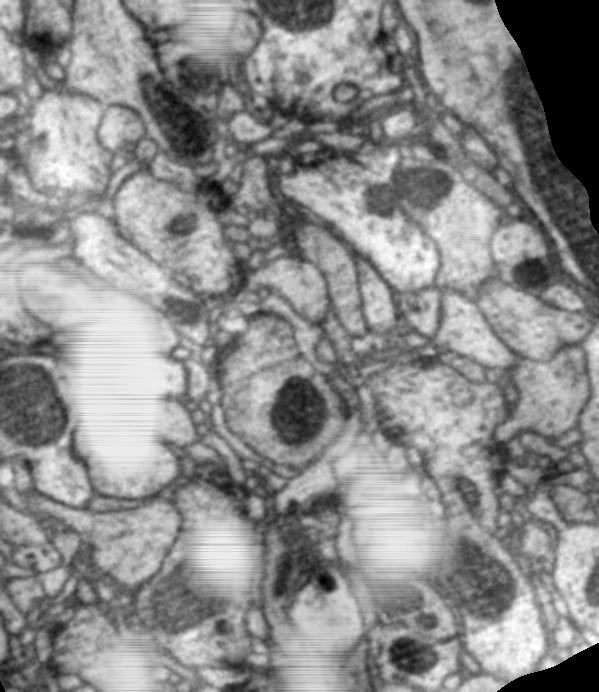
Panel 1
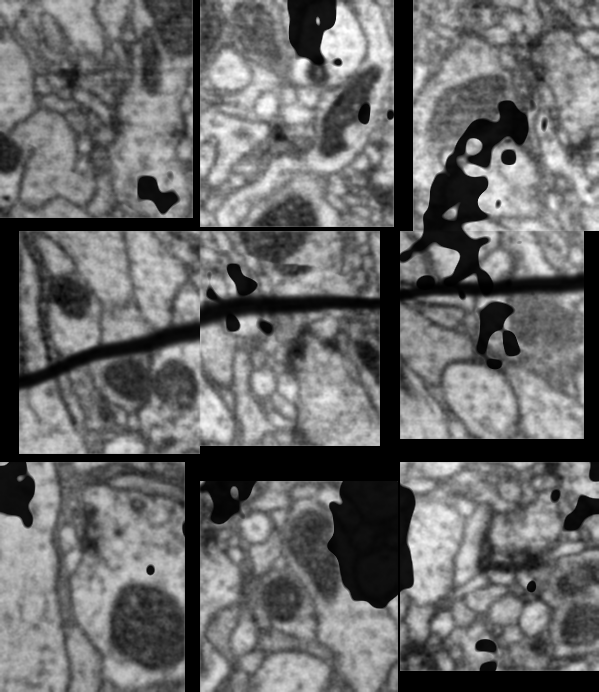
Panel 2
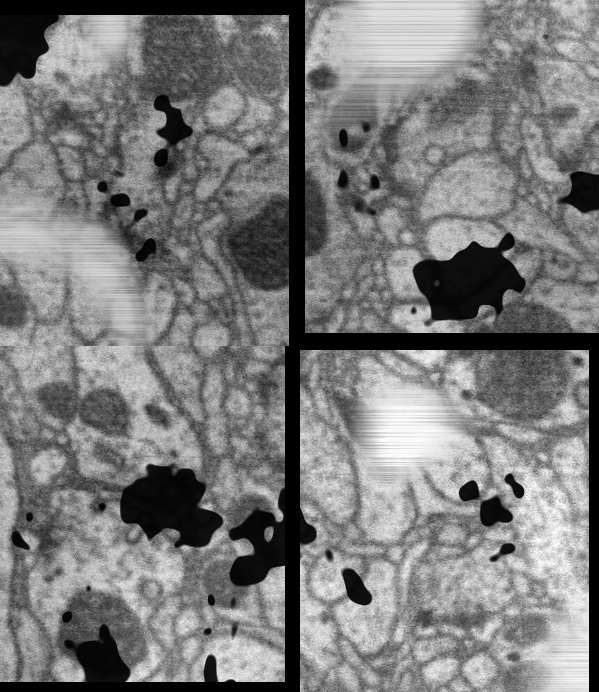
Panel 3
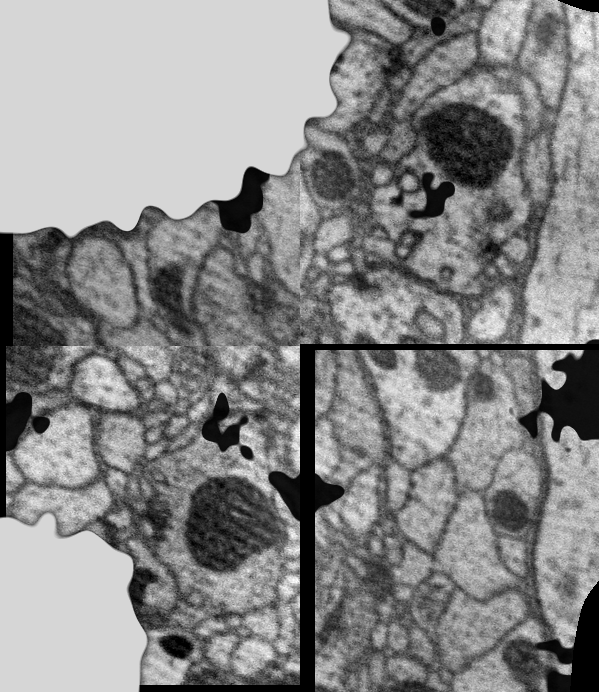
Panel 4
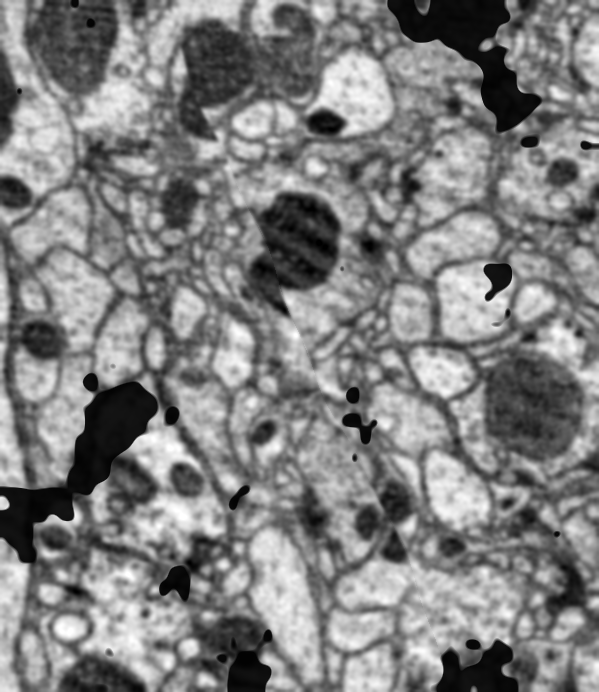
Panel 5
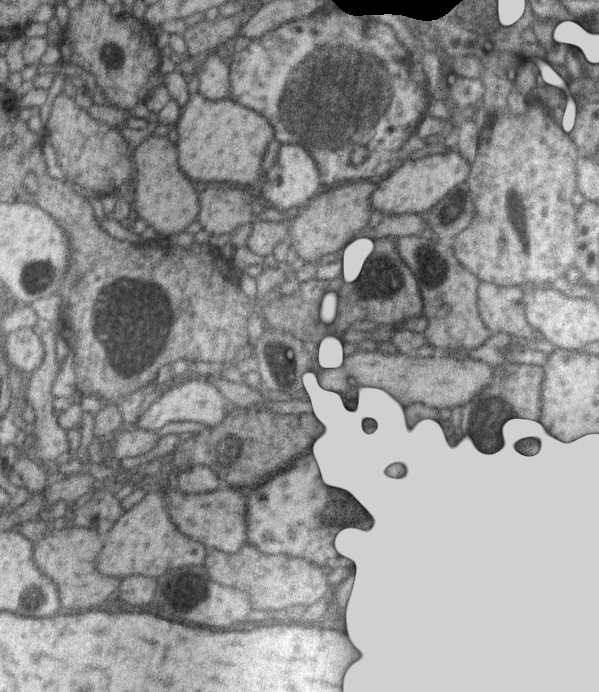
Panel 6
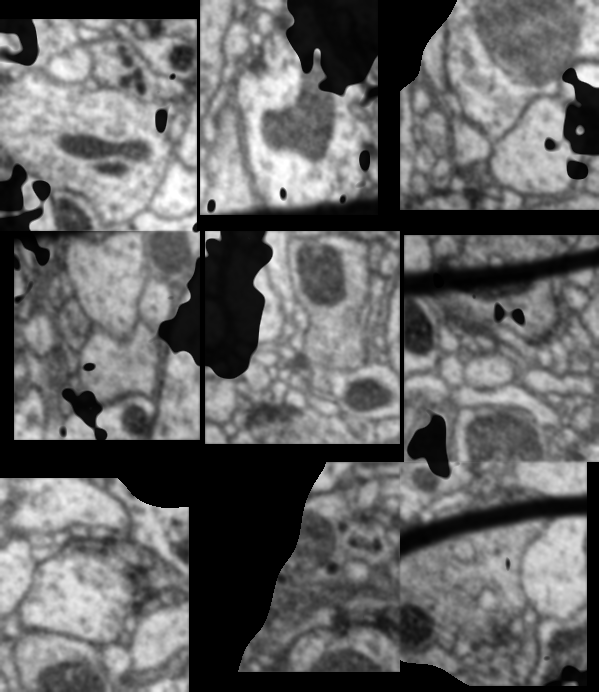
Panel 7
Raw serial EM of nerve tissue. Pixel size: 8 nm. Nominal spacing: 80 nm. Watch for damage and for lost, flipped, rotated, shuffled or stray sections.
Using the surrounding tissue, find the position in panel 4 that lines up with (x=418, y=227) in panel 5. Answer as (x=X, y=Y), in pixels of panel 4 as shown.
(x=101, y=526)

